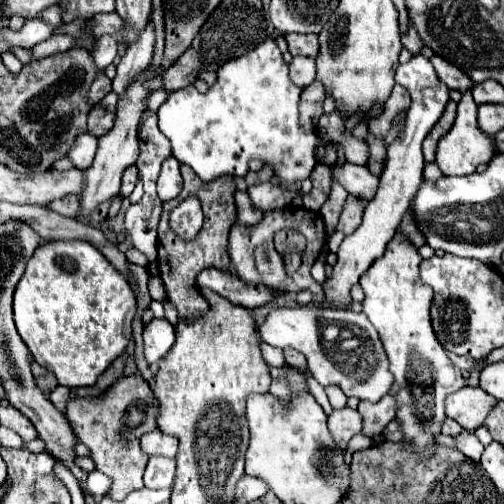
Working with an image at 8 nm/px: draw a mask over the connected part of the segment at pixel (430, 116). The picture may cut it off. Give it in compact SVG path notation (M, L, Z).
M412 56L410 62L400 64L398 70L396 70L396 82L402 84L410 92L412 102L410 102L410 108L406 110L404 130L388 146L386 168L380 176L380 184L378 184L374 198L366 204L364 220L354 234L346 236L342 240L340 250L338 250L338 260L332 266L332 274L322 284L326 302L336 306L336 308L348 308L350 306L352 286L358 284L360 276L372 266L372 262L384 254L386 244L396 234L396 228L400 226L402 216L410 206L410 200L414 198L414 194L418 192L418 186L424 180L424 176L422 176L422 170L424 170L422 140L428 136L432 126L440 120L440 116L444 114L444 108L450 100L450 90L444 86L444 82L440 82L432 62L424 56Z

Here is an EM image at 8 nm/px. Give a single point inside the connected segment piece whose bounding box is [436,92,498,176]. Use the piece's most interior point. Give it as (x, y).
(465, 146)

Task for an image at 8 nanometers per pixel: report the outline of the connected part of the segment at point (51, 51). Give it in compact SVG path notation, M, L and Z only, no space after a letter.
M50 36L48 40L30 48L30 52L34 58L46 58L46 56L54 56L56 52L70 50L74 46L74 42L76 42L76 38L72 38L72 36Z

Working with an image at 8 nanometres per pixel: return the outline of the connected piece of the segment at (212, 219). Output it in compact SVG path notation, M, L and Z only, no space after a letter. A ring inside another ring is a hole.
M186 164L180 166L180 172L184 178L184 188L178 198L164 204L164 212L162 212L160 226L158 226L158 268L160 268L160 278L166 286L166 296L176 306L178 316L190 316L190 314L196 314L196 312L202 314L208 310L208 302L202 298L202 294L196 286L198 272L204 268L210 268L210 266L220 268L224 272L230 268L228 232L230 232L232 224L236 222L236 204L234 204L236 186L234 186L234 176L220 176L212 182L202 182L194 174L194 170L190 170L190 166L186 166ZM188 196L196 196L200 200L202 212L204 212L204 224L194 240L178 238L172 232L172 228L168 226L170 212L180 204L180 198L188 198Z

